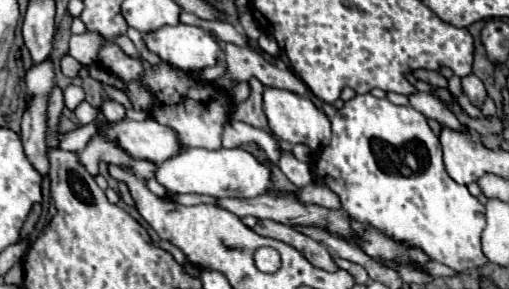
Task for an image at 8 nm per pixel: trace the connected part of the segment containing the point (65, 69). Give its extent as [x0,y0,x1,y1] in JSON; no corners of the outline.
[62,55,82,77]

